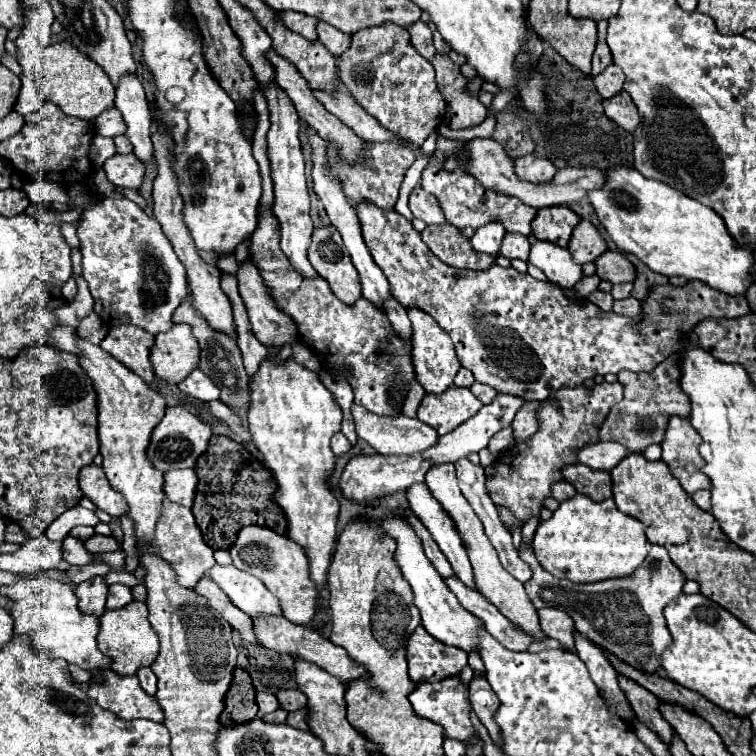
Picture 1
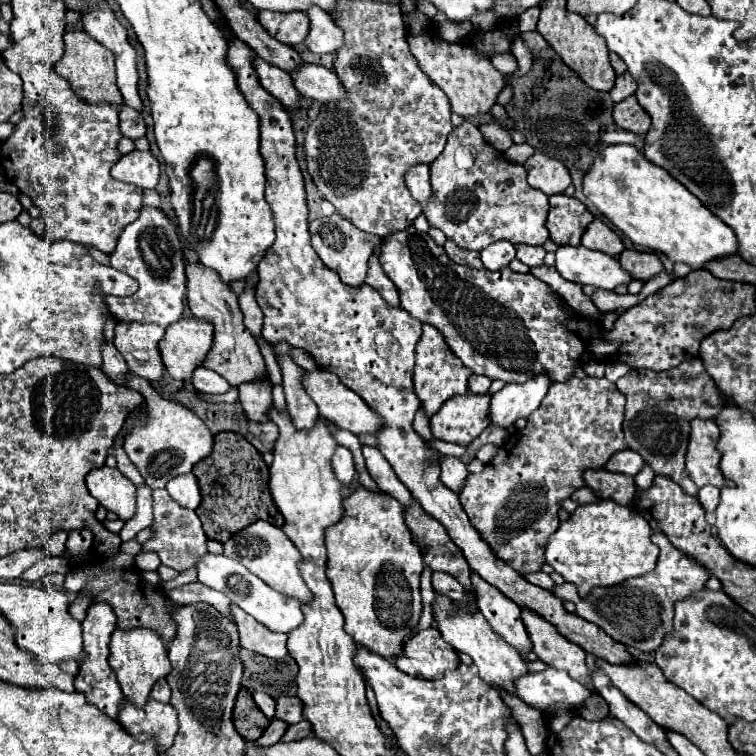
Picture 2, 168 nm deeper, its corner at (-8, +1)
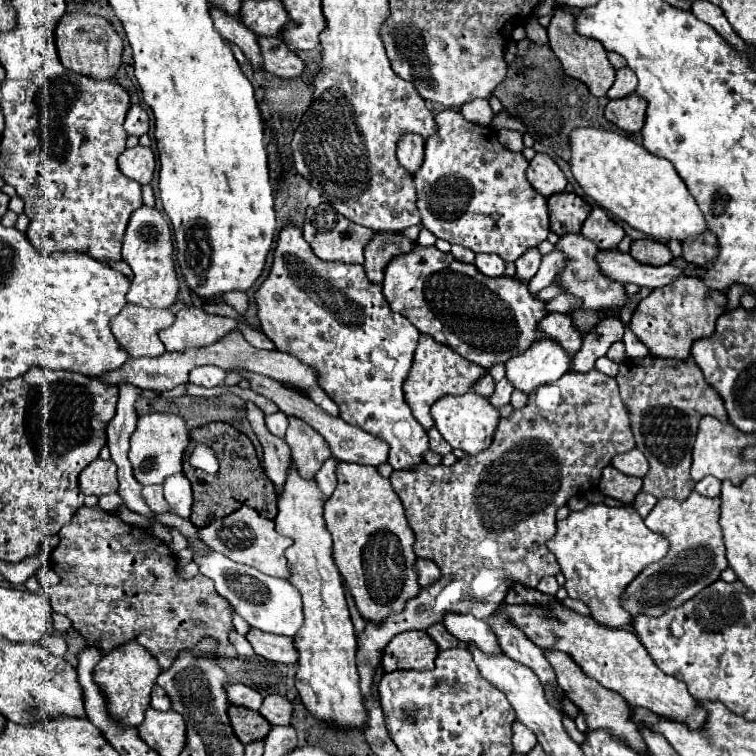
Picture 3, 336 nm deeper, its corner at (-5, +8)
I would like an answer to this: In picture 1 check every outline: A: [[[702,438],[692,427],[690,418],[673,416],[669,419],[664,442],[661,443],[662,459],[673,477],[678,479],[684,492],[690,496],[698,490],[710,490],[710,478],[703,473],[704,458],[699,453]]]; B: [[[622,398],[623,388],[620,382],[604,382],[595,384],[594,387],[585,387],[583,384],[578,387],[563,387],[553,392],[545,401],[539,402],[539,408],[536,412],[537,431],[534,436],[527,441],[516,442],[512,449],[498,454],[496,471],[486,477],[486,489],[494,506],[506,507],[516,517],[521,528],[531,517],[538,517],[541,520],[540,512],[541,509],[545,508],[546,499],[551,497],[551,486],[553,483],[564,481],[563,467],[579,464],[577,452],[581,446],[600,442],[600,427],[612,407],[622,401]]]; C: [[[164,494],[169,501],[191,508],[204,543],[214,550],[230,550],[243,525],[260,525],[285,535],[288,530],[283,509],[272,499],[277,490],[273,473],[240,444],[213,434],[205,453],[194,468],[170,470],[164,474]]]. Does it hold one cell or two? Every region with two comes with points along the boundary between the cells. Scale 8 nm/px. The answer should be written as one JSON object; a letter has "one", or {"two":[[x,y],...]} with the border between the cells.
{"A":"one","B":"one","C":{"two":[[194,468],[193,471],[197,477],[197,482],[191,507]]}}

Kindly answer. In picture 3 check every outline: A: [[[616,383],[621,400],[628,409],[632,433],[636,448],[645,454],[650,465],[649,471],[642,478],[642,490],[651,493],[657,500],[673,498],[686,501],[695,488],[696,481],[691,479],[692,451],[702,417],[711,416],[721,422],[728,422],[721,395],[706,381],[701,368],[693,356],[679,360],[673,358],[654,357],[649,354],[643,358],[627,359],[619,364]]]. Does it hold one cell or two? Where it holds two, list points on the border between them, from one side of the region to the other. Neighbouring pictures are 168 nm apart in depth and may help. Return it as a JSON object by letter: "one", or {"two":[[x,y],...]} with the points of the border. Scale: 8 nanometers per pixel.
{"A":"one"}

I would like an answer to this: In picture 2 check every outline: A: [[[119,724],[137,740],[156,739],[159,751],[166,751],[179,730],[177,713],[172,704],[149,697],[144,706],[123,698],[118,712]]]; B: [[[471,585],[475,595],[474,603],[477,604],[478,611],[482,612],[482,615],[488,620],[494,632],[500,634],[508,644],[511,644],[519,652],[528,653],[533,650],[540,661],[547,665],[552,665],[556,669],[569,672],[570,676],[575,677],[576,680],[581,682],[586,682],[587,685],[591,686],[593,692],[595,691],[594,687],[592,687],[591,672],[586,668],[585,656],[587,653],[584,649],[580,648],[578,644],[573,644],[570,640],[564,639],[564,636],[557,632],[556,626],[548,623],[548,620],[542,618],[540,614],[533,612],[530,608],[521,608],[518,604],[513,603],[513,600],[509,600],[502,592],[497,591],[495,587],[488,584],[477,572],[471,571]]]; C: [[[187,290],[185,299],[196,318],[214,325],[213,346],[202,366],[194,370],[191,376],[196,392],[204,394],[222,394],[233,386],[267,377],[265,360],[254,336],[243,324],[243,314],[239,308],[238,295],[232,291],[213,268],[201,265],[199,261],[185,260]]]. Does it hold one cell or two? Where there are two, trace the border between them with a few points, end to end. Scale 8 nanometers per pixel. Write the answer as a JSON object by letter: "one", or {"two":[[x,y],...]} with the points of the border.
{"A":"one","B":{"two":[[521,608],[521,622],[529,637],[531,649]]},"C":{"two":[[202,366],[204,365],[217,371],[232,386]]}}

